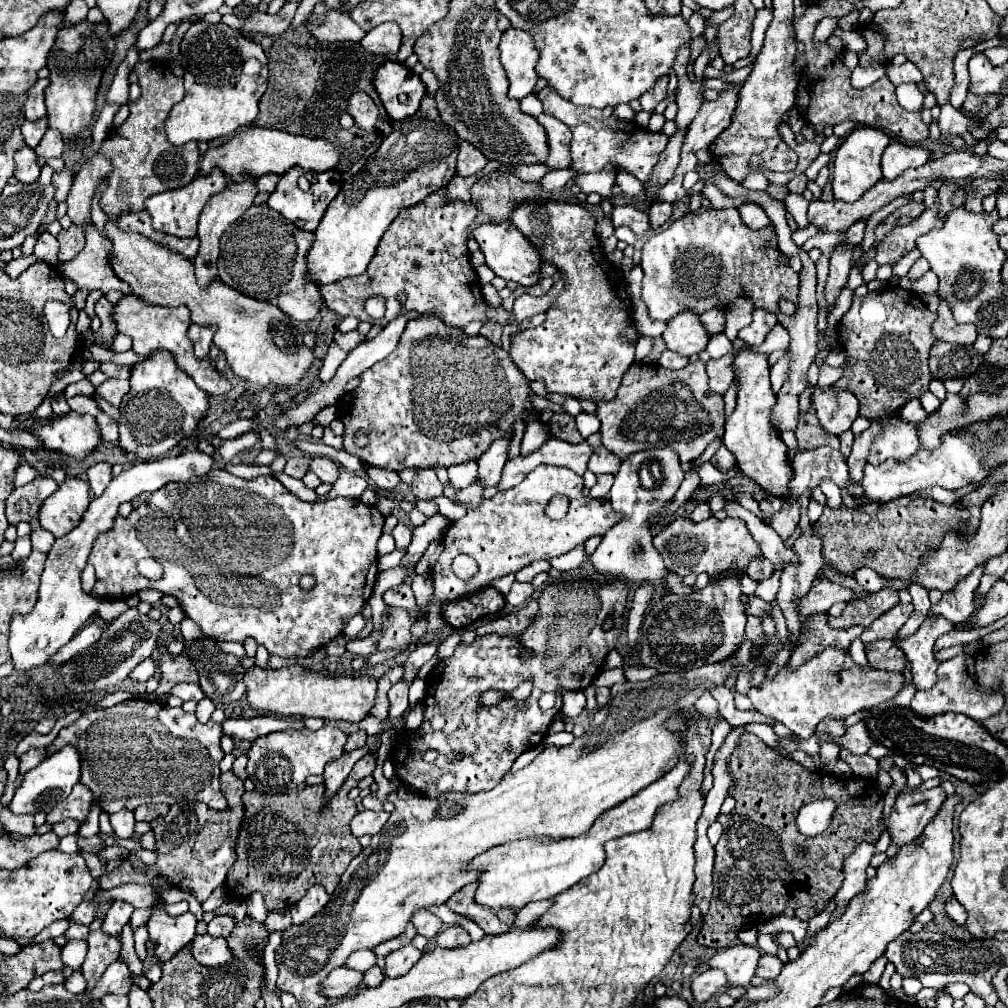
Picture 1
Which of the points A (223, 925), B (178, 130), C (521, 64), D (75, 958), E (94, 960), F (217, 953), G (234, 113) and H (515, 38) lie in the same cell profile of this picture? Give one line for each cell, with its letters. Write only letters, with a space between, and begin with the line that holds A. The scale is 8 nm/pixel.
A
B G
C H
D
E
F

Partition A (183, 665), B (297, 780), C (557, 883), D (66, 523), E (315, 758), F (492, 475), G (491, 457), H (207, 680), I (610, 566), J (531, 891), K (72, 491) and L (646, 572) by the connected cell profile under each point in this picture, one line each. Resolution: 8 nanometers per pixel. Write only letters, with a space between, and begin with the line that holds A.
A
B E
C J
D K
F G
H
I L

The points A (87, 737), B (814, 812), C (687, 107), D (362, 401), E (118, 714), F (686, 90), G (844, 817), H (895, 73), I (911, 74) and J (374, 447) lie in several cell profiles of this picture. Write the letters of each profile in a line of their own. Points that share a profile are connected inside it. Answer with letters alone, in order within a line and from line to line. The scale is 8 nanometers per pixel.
A E
B
C F
D J
G
H I

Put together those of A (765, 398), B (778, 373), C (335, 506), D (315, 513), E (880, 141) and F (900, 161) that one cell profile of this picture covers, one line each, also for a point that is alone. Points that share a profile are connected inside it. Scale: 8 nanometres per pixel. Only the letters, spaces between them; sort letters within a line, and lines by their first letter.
A
B
C D
E
F

